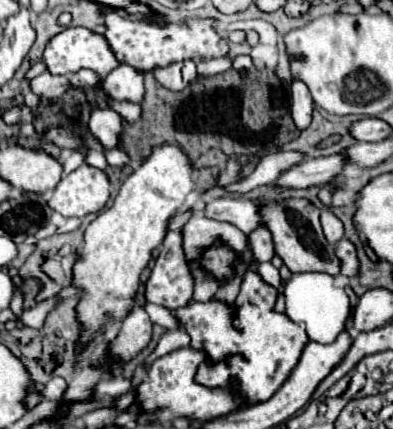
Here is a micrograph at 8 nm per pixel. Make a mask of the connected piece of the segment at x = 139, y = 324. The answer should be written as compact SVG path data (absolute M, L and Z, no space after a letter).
M134 305L128 317L124 319L118 337L110 343L110 349L114 349L114 353L118 353L122 361L128 361L136 353L140 353L148 345L148 341L151 341L152 328L153 324L144 307Z

